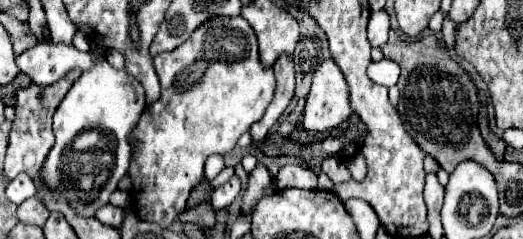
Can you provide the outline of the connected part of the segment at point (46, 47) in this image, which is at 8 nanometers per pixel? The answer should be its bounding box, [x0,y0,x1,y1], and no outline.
[16,43,94,87]

